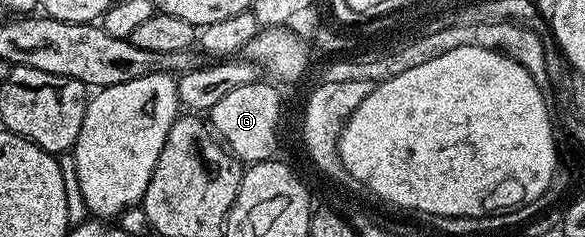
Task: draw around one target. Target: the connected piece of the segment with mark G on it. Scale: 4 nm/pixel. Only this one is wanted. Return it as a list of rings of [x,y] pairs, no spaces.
[[[257,78],[250,86],[238,86],[221,98],[210,113],[210,128],[226,145],[229,152],[245,165],[273,159],[276,148],[276,123],[280,120],[280,96],[263,79]]]

